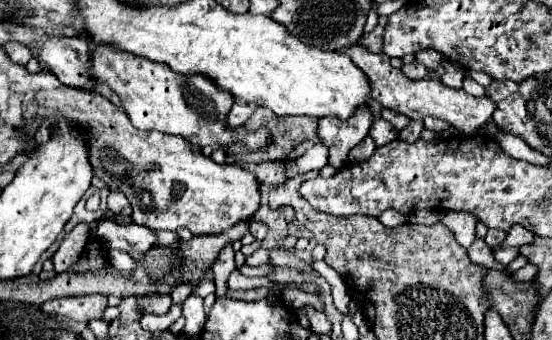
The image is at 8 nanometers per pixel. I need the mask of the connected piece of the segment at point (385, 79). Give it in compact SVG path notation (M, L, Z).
M351 45L349 49L341 49L343 55L351 57L351 61L365 73L365 77L369 79L369 85L371 85L371 99L379 101L383 107L389 107L389 109L397 109L399 113L405 113L409 119L415 119L415 121L421 121L423 117L431 115L431 117L437 117L437 119L445 120L454 127L459 129L462 136L475 135L477 129L481 125L485 125L491 115L493 115L493 101L487 99L487 97L473 97L473 95L467 95L463 89L451 89L451 87L445 87L443 83L439 83L437 79L421 79L421 81L409 81L405 79L405 75L391 67L389 65L389 57L385 55L375 55L375 53L369 53L363 45Z

